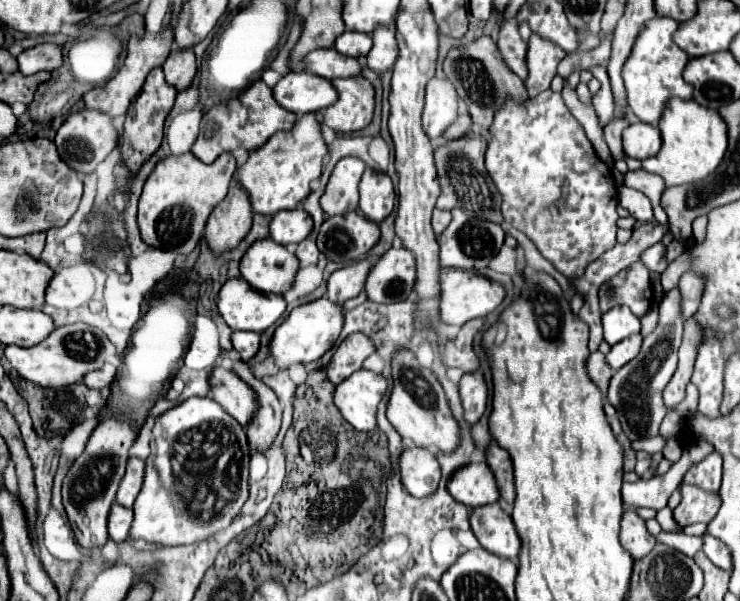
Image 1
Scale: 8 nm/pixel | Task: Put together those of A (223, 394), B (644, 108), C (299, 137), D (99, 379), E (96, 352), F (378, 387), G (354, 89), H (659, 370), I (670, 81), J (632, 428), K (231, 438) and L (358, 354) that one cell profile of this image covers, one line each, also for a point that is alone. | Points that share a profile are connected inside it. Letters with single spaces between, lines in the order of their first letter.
A
B I
C
D
E
F
G
H J
K
L

